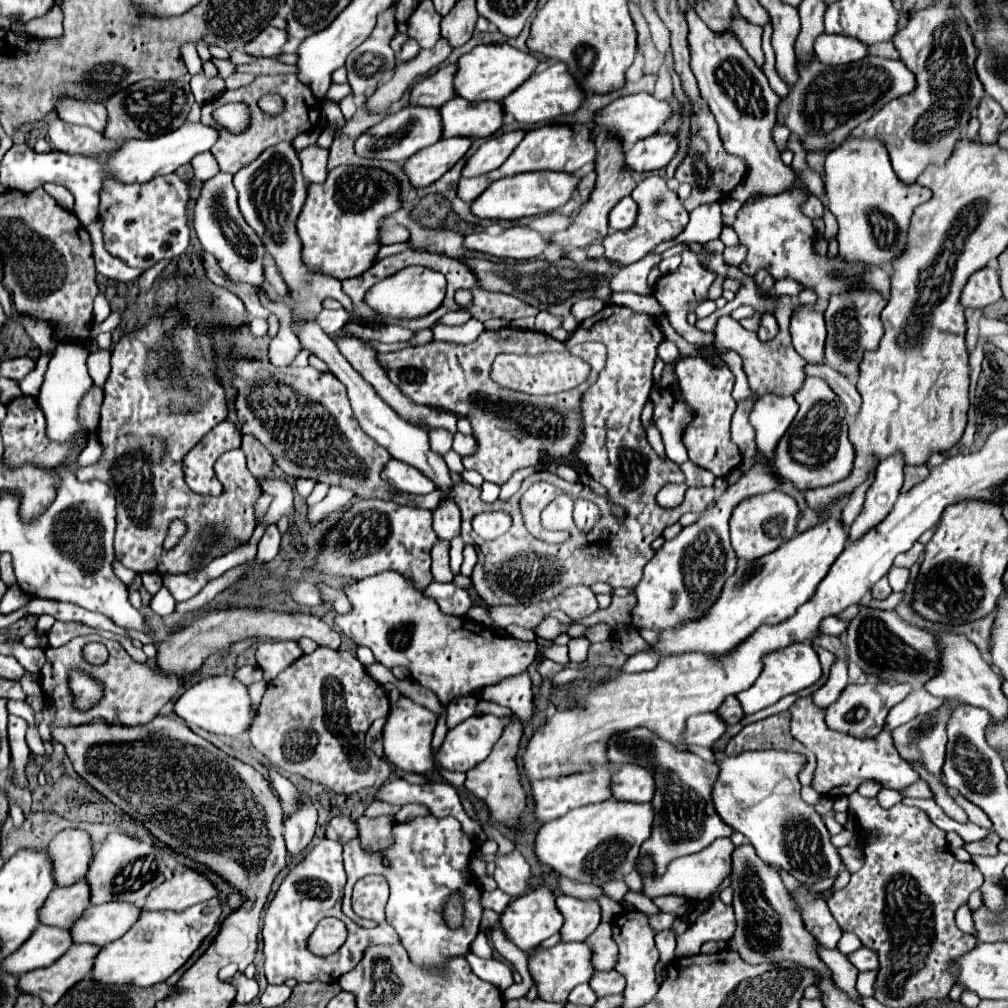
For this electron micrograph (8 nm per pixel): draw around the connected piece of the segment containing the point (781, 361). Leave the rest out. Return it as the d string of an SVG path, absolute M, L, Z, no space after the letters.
M777 296L777 304L774 309L774 316L779 324L779 336L773 342L759 342L755 332L745 332L739 322L735 322L731 316L721 316L717 322L715 330L715 346L735 350L742 358L743 370L747 374L749 386L757 396L777 392L777 394L795 394L797 388L801 388L805 374L803 366L805 360L797 356L795 348L791 346L791 336L789 336L789 318L791 318L791 306L793 298L791 296Z

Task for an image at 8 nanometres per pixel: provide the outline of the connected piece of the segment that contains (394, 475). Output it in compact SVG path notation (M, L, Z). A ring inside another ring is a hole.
M393 458L385 464L381 478L385 482L389 482L389 486L393 486L395 490L407 492L407 494L429 494L435 490L433 482L429 478L425 478L413 466L405 464L405 462L397 462Z

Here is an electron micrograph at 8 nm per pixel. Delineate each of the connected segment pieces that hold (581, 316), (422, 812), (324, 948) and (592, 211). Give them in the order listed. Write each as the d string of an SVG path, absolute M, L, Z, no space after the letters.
M585 298L585 300L579 300L573 308L571 308L571 314L581 322L593 314L597 314L607 302L601 300L601 298Z
M405 804L397 814L395 818L397 820L411 820L413 816L427 816L429 814L429 808L425 808L423 804Z
M323 918L315 932L309 936L308 949L315 955L331 955L337 952L345 942L347 930L345 924L337 918Z
M603 140L601 146L597 144L597 156L595 156L595 188L589 196L589 200L581 206L581 210L573 216L573 224L561 232L555 232L549 236L551 244L557 244L563 250L563 256L567 256L567 248L585 248L589 244L601 242L609 234L609 224L607 224L607 214L609 210L625 196L629 196L635 188L635 182L631 180L629 168L625 168L623 162L623 148L617 140Z

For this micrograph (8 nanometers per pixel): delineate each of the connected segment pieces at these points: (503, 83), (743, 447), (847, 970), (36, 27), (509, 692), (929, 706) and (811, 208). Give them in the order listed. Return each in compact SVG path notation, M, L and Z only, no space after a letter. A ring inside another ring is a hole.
M509 44L475 46L469 54L463 54L459 58L457 72L453 76L453 88L457 96L471 100L471 102L483 102L483 100L501 102L505 96L509 96L515 88L519 88L533 74L537 64L539 62L533 54L519 52Z
M739 402L737 412L733 414L733 424L731 424L731 436L733 442L739 446L743 458L751 458L755 454L755 432L753 426L749 424L749 412L753 408L753 402Z
M821 948L821 960L825 960L829 964L829 968L833 972L833 982L855 1000L857 998L855 980L857 980L859 970L839 950L837 952L829 952L827 948Z
M55 5L43 17L26 23L25 31L30 36L57 38L63 34L62 22L62 11L58 5Z
M521 672L517 676L505 678L499 684L487 686L481 698L497 702L513 710L513 714L521 720L527 720L533 714L533 692L531 692L531 676L529 672Z
M923 688L921 690L915 690L911 692L901 704L897 704L889 716L887 716L887 722L885 722L885 728L889 732L893 732L895 728L899 728L901 724L909 722L911 718L915 718L917 714L927 714L929 710L935 710L939 708L939 698L931 696L929 692L925 692Z
M809 196L809 200L807 200L807 204L803 206L803 214L807 214L809 218L821 218L823 216L823 204L821 204L821 200L819 198L815 198L815 196Z

